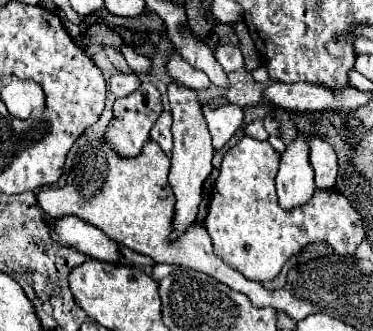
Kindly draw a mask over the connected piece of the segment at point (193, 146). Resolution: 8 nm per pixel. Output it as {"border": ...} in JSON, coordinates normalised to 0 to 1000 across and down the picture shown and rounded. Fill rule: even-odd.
{"border":[[[472,248],[450,254],[450,302],[456,302],[456,332],[466,350],[461,375],[461,405],[466,405],[466,447],[461,447],[461,508],[456,508],[456,562],[472,592],[466,616],[466,665],[461,665],[461,707],[450,713],[456,731],[466,731],[477,713],[488,713],[504,683],[525,665],[531,647],[531,616],[542,604],[542,568],[552,538],[568,520],[568,429],[558,405],[558,381],[547,369],[536,308],[525,296],[525,278],[483,260]]]}

